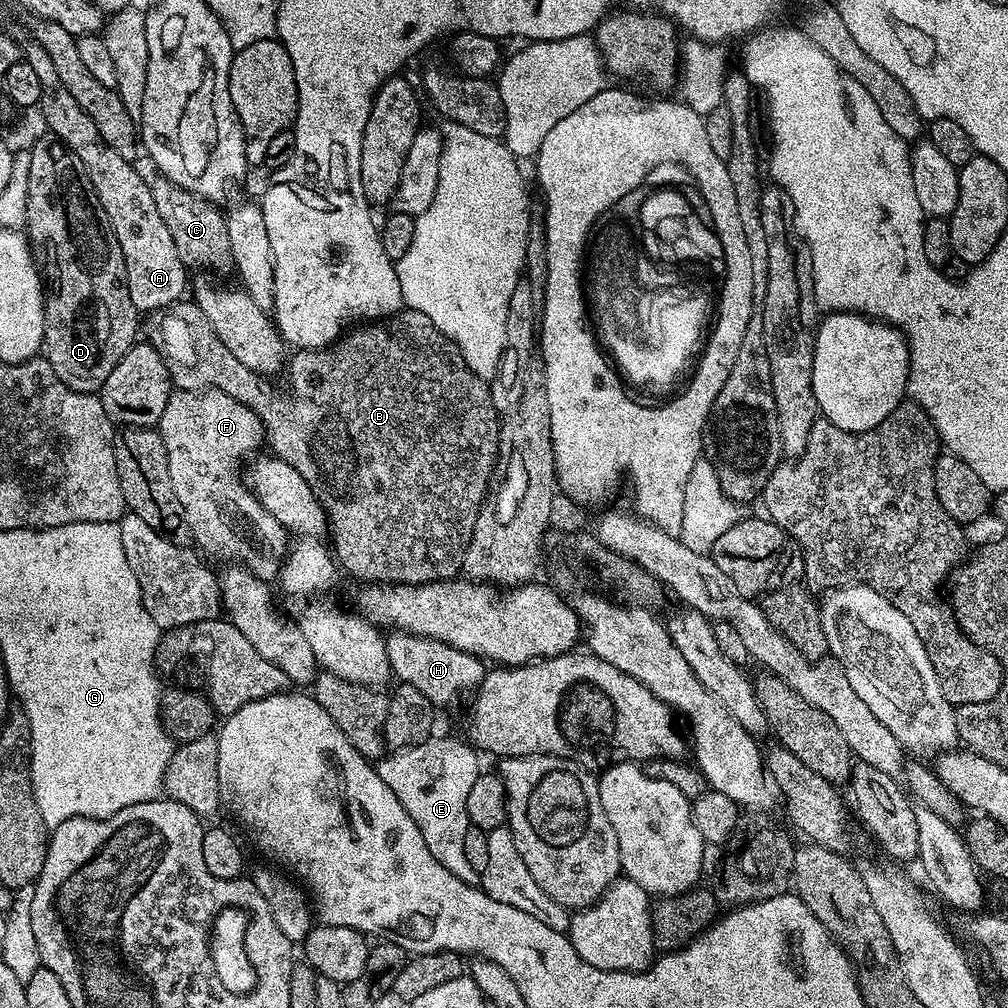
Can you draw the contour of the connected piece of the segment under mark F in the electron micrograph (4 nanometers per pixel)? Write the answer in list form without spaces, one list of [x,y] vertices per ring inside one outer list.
[[[216,388],[198,392],[176,390],[166,402],[166,410],[162,410],[158,431],[166,446],[170,482],[174,482],[174,494],[178,494],[178,502],[182,502],[186,510],[195,547],[205,548],[216,556],[225,556],[225,561],[249,568],[260,580],[275,581],[288,554],[290,532],[278,522],[278,518],[274,518],[274,514],[260,505],[260,499],[242,479],[242,468],[240,472],[240,460],[255,457],[259,453],[256,451],[265,447],[266,429],[260,415]]]

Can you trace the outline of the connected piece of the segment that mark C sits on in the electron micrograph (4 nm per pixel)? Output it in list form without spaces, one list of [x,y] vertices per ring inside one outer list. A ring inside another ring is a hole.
[[[157,175],[151,181],[152,193],[154,194],[154,207],[158,209],[158,214],[162,222],[166,222],[166,230],[170,230],[170,238],[174,238],[174,246],[178,246],[178,258],[189,269],[212,270],[208,268],[232,268],[232,251],[230,250],[230,234],[226,230],[226,216],[223,211],[219,212],[217,205],[211,200],[202,198],[174,182],[170,182],[165,176]]]

